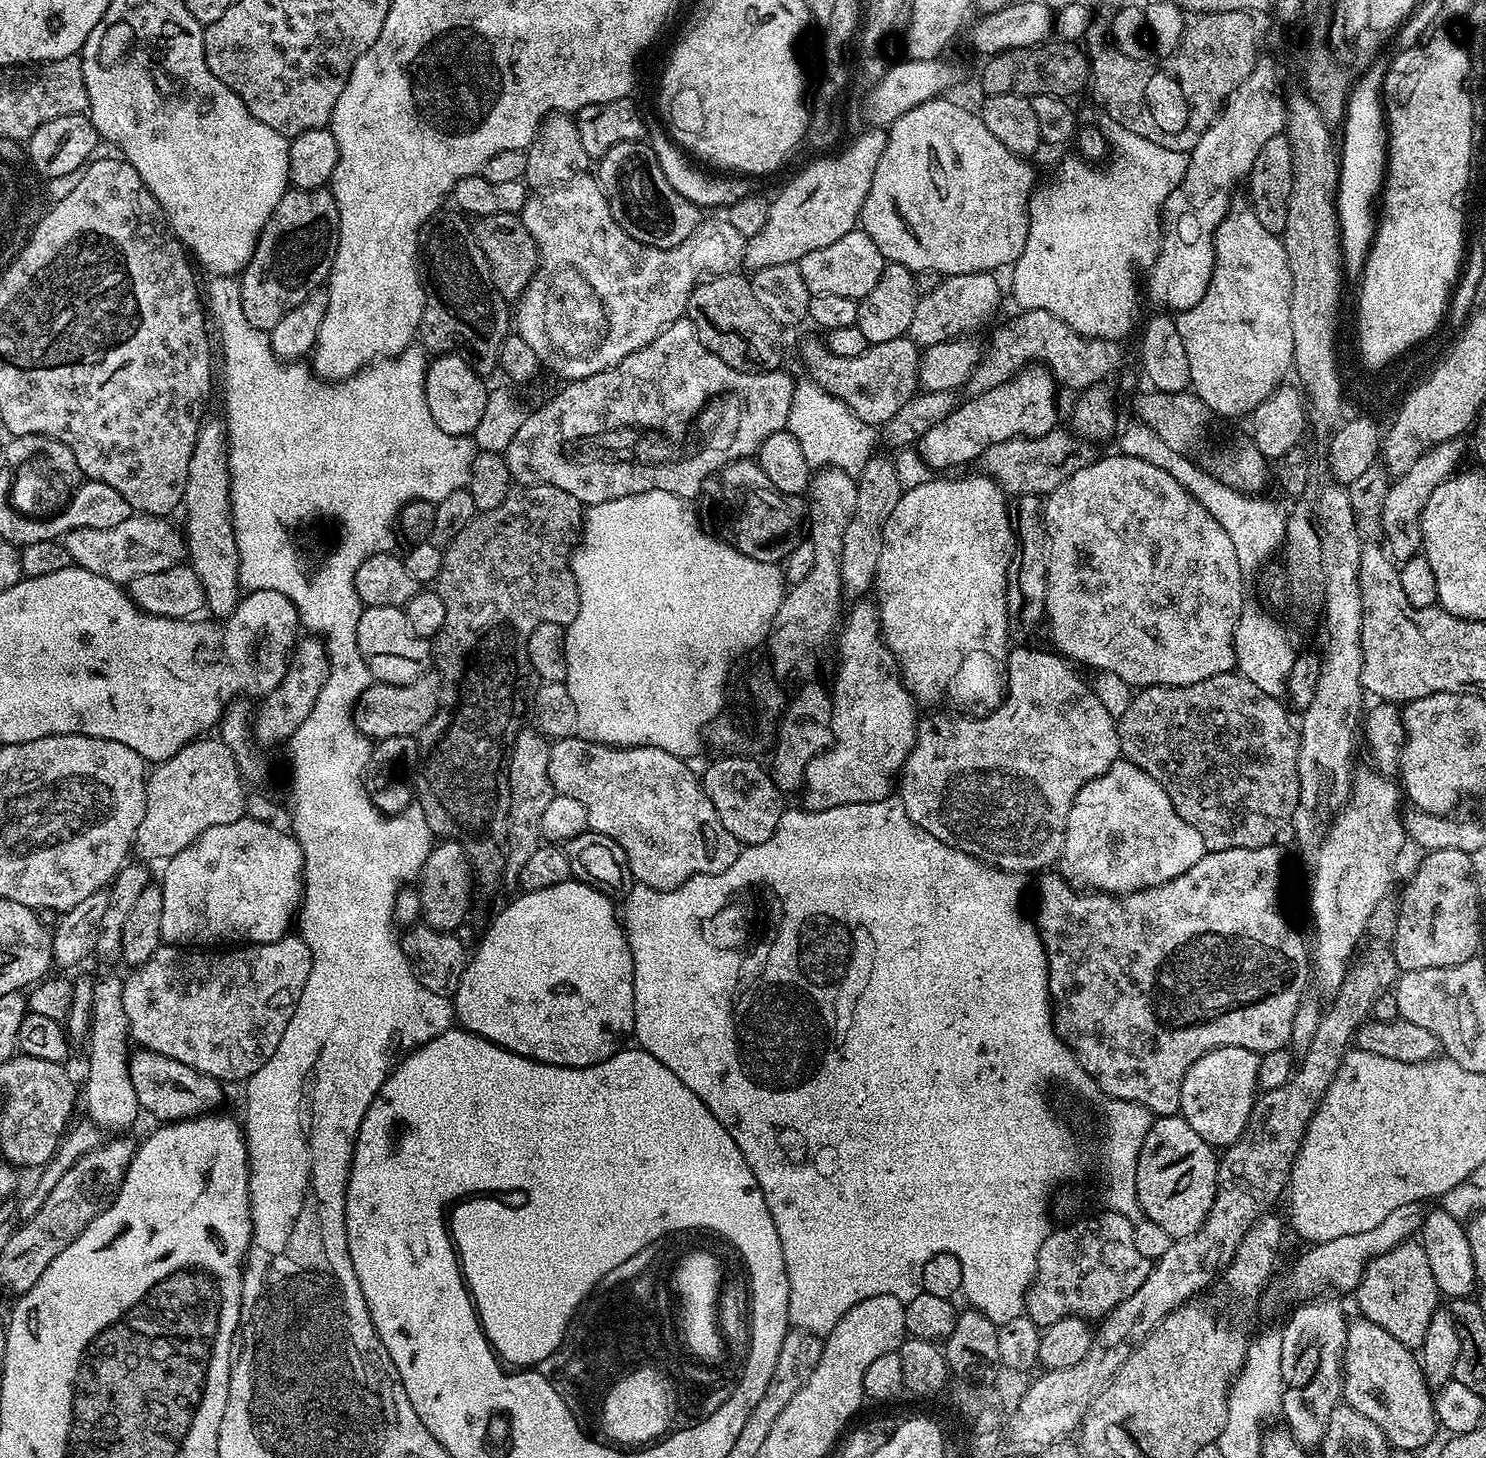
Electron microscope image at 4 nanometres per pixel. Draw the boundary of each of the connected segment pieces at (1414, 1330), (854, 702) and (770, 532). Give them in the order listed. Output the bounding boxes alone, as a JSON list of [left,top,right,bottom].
[[1354,1242,1442,1350],[802,598,918,812],[702,458,806,564]]

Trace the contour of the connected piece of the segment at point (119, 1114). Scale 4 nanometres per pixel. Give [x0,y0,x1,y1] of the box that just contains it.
[82,979,142,1134]

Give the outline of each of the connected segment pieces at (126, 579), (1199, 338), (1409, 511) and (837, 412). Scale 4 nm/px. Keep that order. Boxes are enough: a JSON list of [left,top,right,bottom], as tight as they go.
[[62,514,185,586],[1175,199,1294,417],[1380,439,1464,565],[787,378,877,478]]

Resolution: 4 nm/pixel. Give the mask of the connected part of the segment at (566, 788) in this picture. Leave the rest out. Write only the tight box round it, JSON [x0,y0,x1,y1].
[550,734,742,892]

